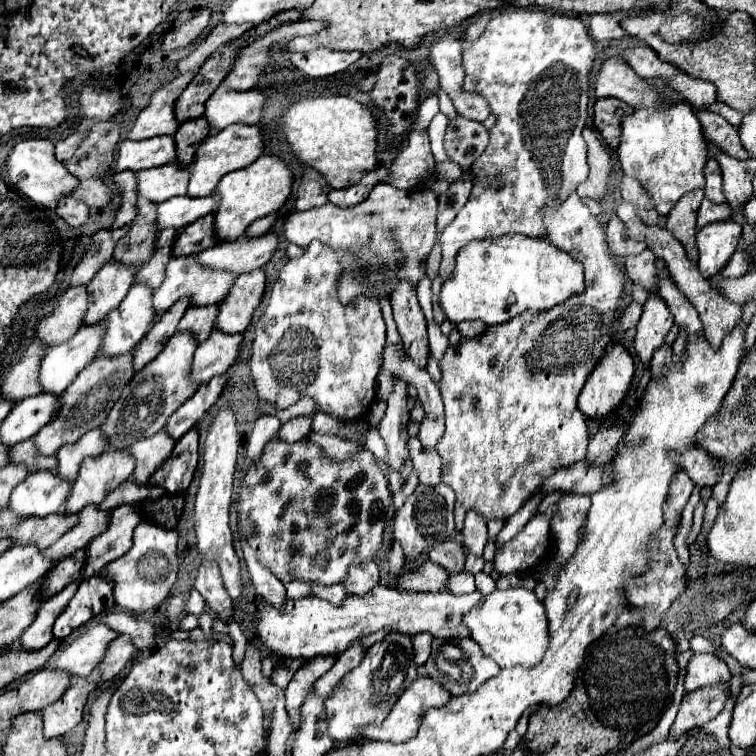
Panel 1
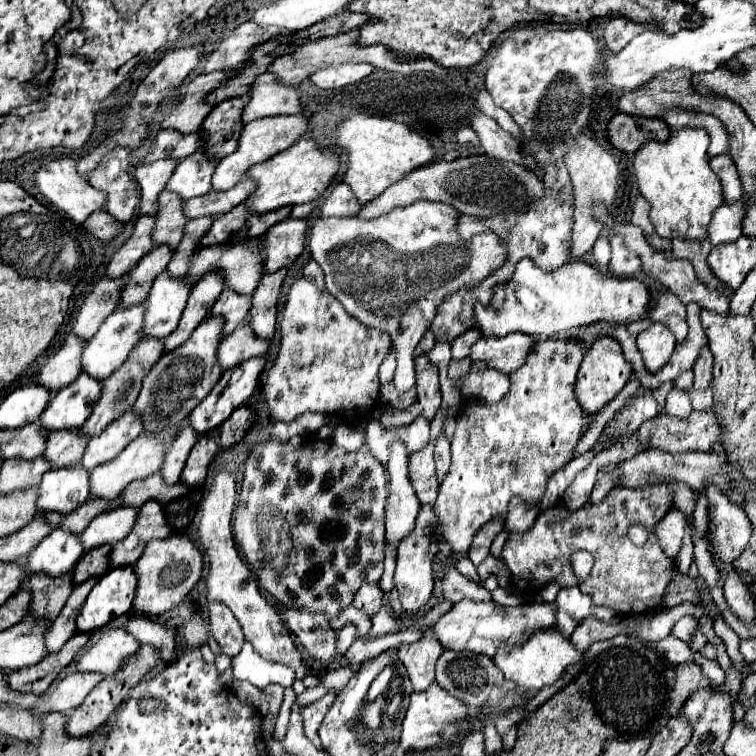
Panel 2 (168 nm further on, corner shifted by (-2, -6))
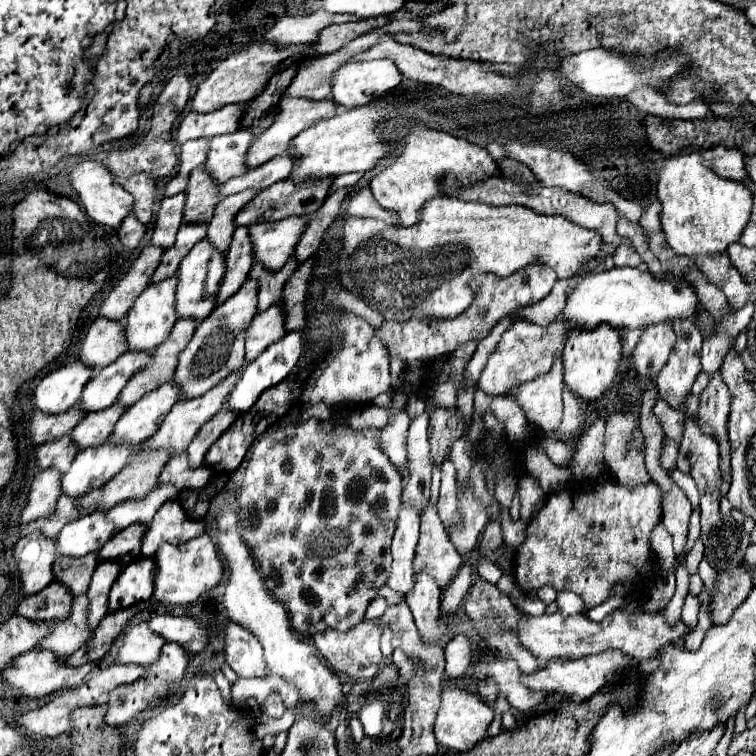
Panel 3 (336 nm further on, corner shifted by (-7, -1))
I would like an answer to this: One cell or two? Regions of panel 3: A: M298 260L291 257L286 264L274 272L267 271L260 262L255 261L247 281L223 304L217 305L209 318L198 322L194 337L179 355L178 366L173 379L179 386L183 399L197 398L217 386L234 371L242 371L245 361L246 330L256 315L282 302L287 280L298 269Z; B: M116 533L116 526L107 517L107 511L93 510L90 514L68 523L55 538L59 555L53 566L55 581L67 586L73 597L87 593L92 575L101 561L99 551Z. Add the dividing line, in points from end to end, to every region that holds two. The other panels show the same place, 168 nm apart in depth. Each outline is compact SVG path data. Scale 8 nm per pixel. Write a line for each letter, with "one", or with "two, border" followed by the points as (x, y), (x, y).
A: two, border (248, 279), (254, 278), (258, 281), (256, 309), (259, 312)
B: two, border (98, 551), (90, 551), (77, 557), (59, 555)

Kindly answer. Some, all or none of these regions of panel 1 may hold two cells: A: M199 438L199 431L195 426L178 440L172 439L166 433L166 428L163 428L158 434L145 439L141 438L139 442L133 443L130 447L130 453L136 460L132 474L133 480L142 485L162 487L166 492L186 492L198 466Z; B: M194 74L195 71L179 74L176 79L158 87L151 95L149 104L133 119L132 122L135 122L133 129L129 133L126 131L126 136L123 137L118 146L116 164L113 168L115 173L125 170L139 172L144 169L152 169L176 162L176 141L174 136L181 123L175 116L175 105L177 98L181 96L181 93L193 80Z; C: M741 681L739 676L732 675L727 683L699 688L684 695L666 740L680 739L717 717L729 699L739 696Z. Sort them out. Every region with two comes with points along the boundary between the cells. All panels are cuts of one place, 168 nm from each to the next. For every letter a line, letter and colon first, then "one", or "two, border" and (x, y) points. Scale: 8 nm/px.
A: two, border (176, 440), (172, 451), (154, 471), (148, 479), (148, 483)
B: two, border (174, 135), (158, 134), (149, 138), (139, 139), (132, 139), (126, 136)
C: one

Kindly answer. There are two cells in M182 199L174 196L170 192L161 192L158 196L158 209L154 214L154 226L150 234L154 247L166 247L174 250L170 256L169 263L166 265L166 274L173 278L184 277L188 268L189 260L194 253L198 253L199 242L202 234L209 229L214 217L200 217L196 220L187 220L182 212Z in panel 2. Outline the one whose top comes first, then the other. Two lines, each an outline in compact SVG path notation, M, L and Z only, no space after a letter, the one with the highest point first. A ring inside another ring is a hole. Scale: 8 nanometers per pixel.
M170 192L158 196L158 209L154 214L154 226L150 234L154 247L176 249L182 239L182 229L188 222L182 212L182 199Z
M200 217L196 220L188 220L182 229L182 239L170 256L166 265L166 274L173 278L184 277L188 268L189 260L194 253L198 253L199 242L202 234L209 229L214 217Z

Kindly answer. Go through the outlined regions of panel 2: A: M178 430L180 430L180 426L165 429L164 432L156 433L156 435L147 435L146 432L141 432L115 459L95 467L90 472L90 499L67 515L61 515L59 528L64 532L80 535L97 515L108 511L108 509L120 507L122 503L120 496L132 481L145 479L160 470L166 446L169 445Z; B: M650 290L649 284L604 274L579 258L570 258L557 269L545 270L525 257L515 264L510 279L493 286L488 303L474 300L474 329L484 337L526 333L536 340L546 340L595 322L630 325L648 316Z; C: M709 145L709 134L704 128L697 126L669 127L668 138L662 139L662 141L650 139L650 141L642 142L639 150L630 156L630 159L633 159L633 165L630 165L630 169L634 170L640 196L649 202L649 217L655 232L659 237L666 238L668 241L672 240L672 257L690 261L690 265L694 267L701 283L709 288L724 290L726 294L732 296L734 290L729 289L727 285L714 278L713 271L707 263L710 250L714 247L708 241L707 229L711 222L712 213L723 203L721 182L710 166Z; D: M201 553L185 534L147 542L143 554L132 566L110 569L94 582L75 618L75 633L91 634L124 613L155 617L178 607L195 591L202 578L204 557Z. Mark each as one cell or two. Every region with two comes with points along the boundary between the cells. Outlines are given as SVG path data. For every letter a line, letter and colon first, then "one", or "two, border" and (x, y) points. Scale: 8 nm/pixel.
A: two, border (119, 498), (112, 500), (90, 499)
B: one
C: two, border (707, 238), (681, 238), (677, 236), (672, 240)
D: two, border (132, 566), (137, 584), (133, 590), (131, 612)

